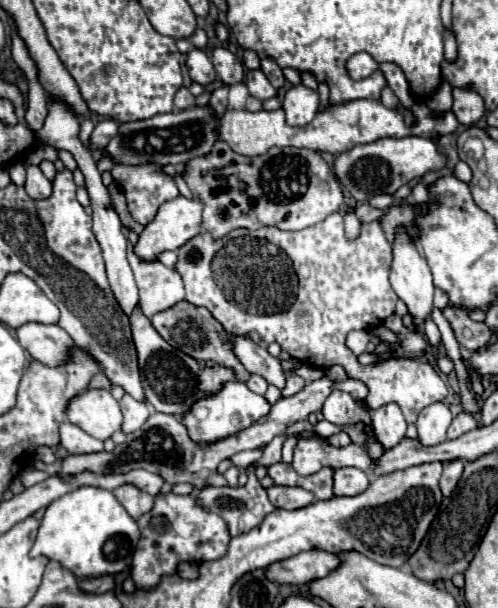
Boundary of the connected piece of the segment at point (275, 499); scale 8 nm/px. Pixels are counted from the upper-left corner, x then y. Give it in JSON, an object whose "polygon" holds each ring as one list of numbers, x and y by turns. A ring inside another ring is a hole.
{"polygon":[[272,486,266,490,270,502,276,508,284,508,284,510,296,510,296,508,304,508,308,504,312,504,316,498,312,496,312,492,304,490,304,488,290,488,290,486]]}

